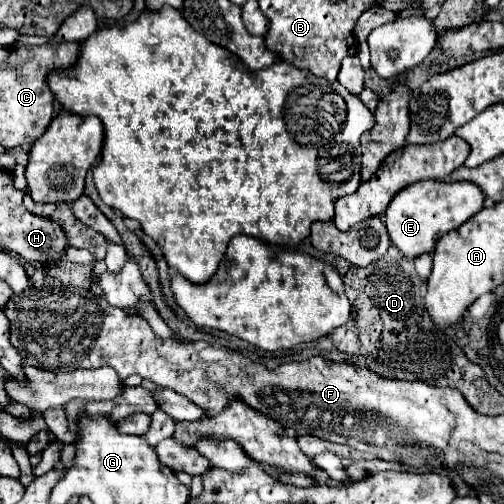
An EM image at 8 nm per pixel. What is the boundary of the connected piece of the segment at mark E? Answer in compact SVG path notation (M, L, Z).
M469 182L415 184L413 188L401 192L397 200L391 200L389 208L385 210L385 226L389 230L391 242L401 250L405 258L413 260L423 254L433 254L437 240L475 216L483 208L483 200L483 192Z

